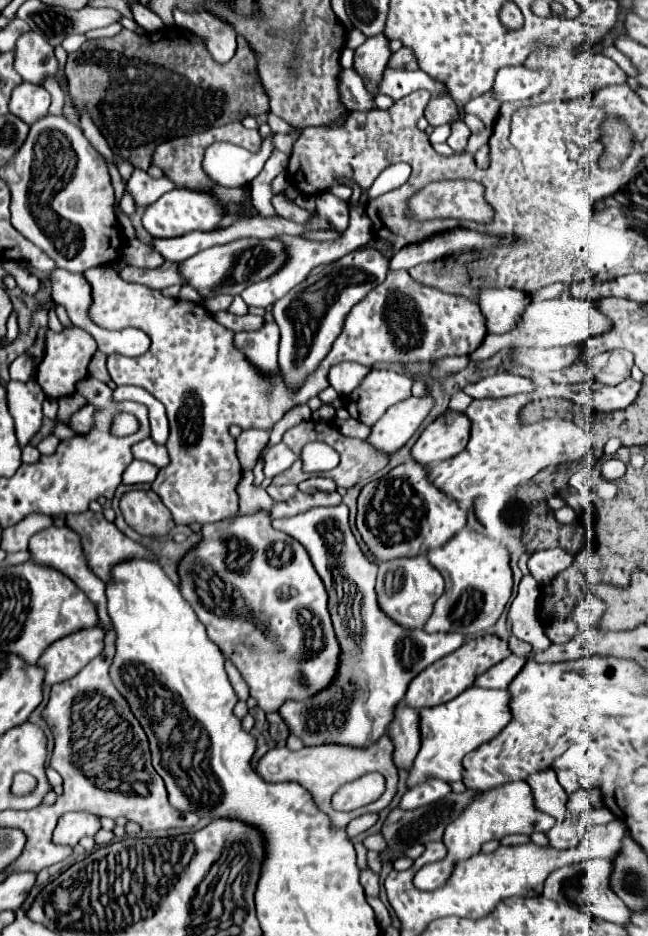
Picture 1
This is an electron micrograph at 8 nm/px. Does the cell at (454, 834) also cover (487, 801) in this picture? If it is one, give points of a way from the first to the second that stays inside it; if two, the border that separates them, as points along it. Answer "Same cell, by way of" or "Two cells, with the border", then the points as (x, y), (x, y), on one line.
Same cell, by way of (461, 826)

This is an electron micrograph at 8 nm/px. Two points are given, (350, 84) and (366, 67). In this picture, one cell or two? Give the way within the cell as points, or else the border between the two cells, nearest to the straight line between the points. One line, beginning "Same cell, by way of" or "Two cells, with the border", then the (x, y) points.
Two cells, with the border (354, 50), (353, 69), (362, 79), (363, 85), (371, 99), (374, 100)

